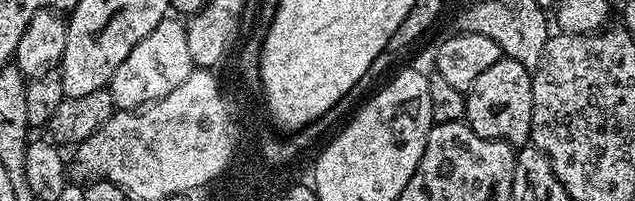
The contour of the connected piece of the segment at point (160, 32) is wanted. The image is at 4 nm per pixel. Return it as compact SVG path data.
M169 16L164 18L118 64L118 72L114 72L110 83L112 100L116 110L137 110L140 107L155 101L157 98L174 92L193 72L192 57L190 56L190 44L186 44L188 35L185 23L179 17Z

